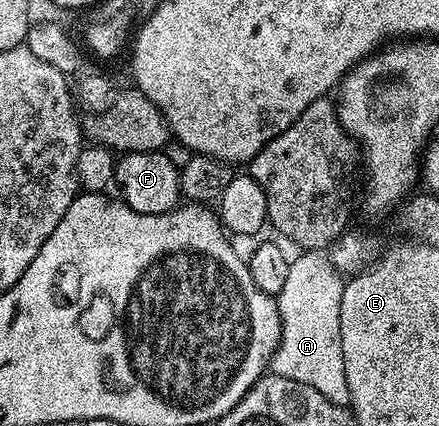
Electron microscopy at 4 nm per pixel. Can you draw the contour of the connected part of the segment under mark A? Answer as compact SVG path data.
M304 250L289 265L289 278L277 297L281 317L281 337L277 349L269 357L272 375L301 381L309 389L317 389L333 405L350 404L349 381L345 381L345 357L341 353L341 293L344 276L333 265L330 254Z

